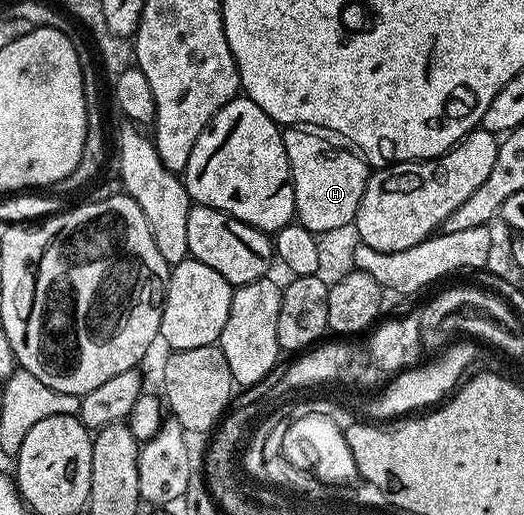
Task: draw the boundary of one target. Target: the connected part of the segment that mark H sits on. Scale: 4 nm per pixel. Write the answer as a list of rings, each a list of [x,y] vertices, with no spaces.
[[[288,128],[283,135],[299,225],[316,235],[355,223],[358,204],[368,183],[368,163],[355,149],[343,150],[331,142],[331,137],[312,128]]]

